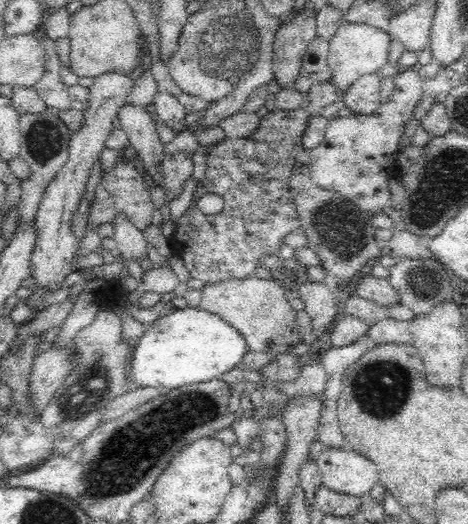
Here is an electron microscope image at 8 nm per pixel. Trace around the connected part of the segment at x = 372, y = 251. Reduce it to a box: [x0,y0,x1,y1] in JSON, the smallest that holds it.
[289,165,381,289]

